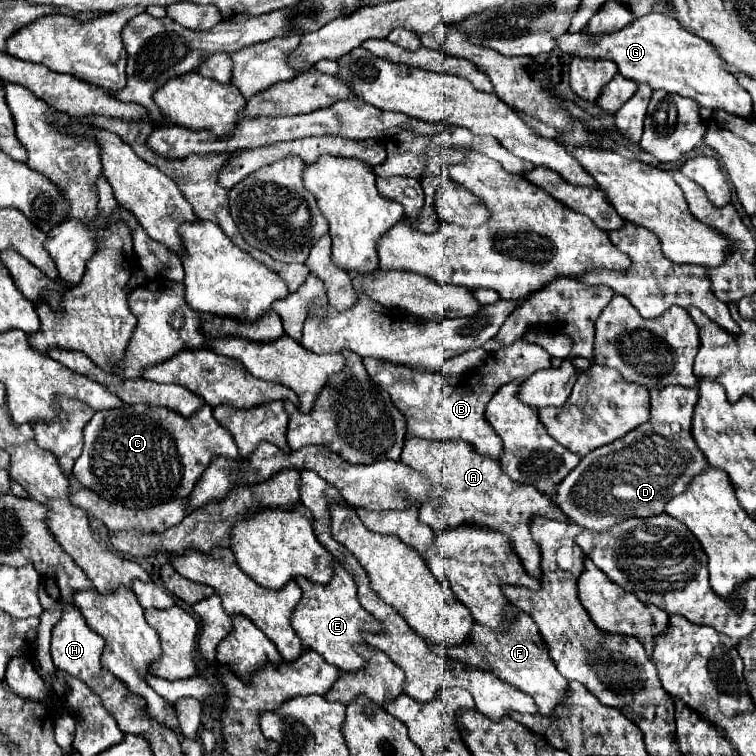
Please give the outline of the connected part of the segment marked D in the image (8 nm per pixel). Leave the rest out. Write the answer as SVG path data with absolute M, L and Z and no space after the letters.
M664 387L664 389L652 389L650 391L650 419L642 423L640 427L632 429L624 437L594 449L588 453L578 467L562 481L556 485L554 501L556 505L572 517L580 527L592 529L592 531L608 531L614 525L618 525L624 519L632 517L656 517L664 513L664 505L676 497L688 491L688 485L694 481L696 475L706 471L710 465L696 445L692 437L692 415L694 407L700 399L698 389L688 389L688 387Z

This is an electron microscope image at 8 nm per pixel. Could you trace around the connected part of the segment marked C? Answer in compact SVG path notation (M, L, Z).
M124 405L124 409L112 409L108 413L94 413L84 427L84 449L76 459L72 475L88 489L104 497L106 501L120 503L130 509L148 509L168 503L172 499L186 499L202 473L216 457L228 457L240 461L236 441L230 431L224 429L214 417L212 407L204 405L194 417L186 419L164 407L150 405Z

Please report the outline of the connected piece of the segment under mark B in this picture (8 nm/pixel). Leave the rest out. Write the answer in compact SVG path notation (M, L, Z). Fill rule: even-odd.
M522 337L494 353L488 353L484 365L476 369L476 373L416 373L414 369L388 365L386 361L376 359L364 359L364 365L370 373L370 379L388 391L392 403L406 417L406 439L418 437L428 441L466 441L476 449L476 453L490 459L500 459L503 444L486 421L486 405L502 385L514 379L528 379L538 369L548 369L550 359L552 357L540 345L530 343Z

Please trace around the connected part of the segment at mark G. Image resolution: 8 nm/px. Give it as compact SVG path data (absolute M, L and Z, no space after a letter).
M648 13L640 19L634 19L624 29L602 37L564 33L556 43L560 51L568 55L610 59L618 65L618 73L636 83L648 83L652 89L664 89L668 93L690 97L704 109L724 109L728 113L742 115L744 119L754 119L748 91L742 89L736 75L722 65L718 49L714 49L712 43L680 29L676 19L662 13Z

